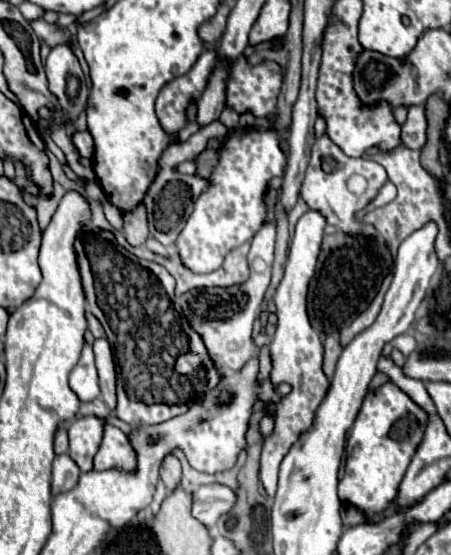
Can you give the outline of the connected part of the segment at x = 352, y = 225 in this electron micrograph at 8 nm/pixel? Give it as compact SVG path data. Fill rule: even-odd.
M323 133L319 139L315 139L313 151L311 151L311 161L309 161L309 167L307 167L307 175L305 175L305 181L303 181L303 187L301 187L301 197L309 205L309 209L321 213L325 217L325 221L329 225L333 225L335 229L351 233L351 235L363 233L367 237L375 237L375 229L363 227L359 221L355 221L353 215L359 209L363 209L369 203L369 199L373 199L377 195L377 191L383 187L385 181L387 181L387 175L385 175L385 169L379 163L375 163L371 159L363 159L363 157L353 159L353 157L345 155L329 139L329 135ZM323 157L329 157L337 163L335 171L325 173L321 169L321 159Z

